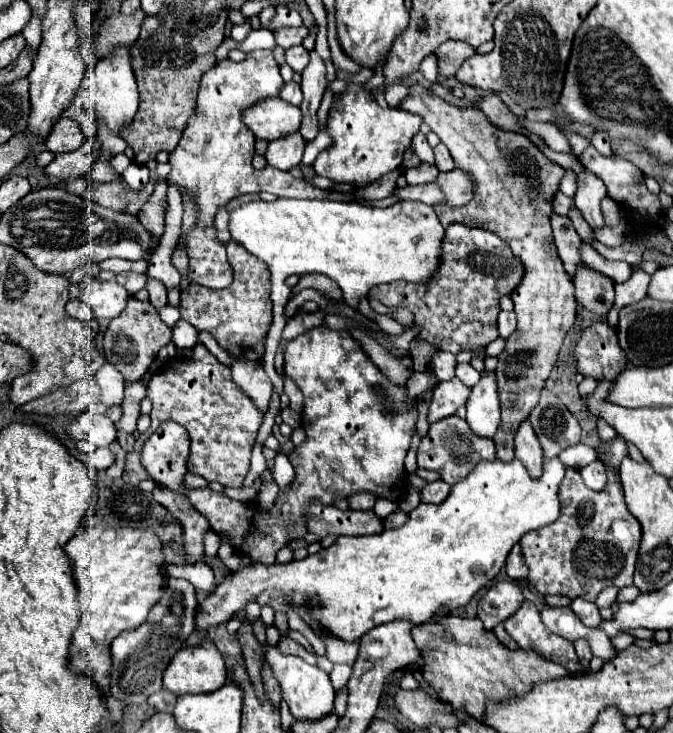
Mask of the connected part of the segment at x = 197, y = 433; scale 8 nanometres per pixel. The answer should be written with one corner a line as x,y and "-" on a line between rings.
197,343
192,350
192,359
181,360
175,357
166,367
156,371
146,383
146,397
152,401
152,413
150,413
152,427
136,439
136,447
126,459
128,467
124,469
122,479
130,485
138,485
140,481
150,479
150,475
144,471
144,467
140,463
140,455
142,455
144,443
150,439
150,435
158,429
158,425
162,421
176,421
178,425
182,425
188,431
190,441
192,441
190,455
188,455
188,471
190,473
202,475
208,483
218,481
224,487
242,487
244,477
248,475
252,445
256,443
256,435
264,421
264,413
256,411
256,405
252,403
252,399
248,399
248,395
244,395
244,391
240,391
240,387
236,387
236,383
232,383
230,367
222,365
201,343

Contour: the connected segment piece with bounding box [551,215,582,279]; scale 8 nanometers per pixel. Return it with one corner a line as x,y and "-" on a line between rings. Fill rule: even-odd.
551,217
551,227
554,229
554,239
556,239
556,247
560,251
560,259
564,261
566,272
572,279
576,263
580,263
580,245
582,239
578,237
576,229
572,227
572,221
568,217

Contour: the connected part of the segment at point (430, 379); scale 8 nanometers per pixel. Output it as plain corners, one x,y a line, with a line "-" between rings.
422,371
422,373
414,373
408,379
408,395
418,397
420,393
432,391
438,385
438,377
432,371

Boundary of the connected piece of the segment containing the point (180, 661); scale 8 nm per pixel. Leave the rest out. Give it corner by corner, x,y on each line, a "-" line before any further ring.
208,639
198,647
184,645
166,669
164,687
174,695
186,693
212,693
218,691
228,679
226,665
220,651

